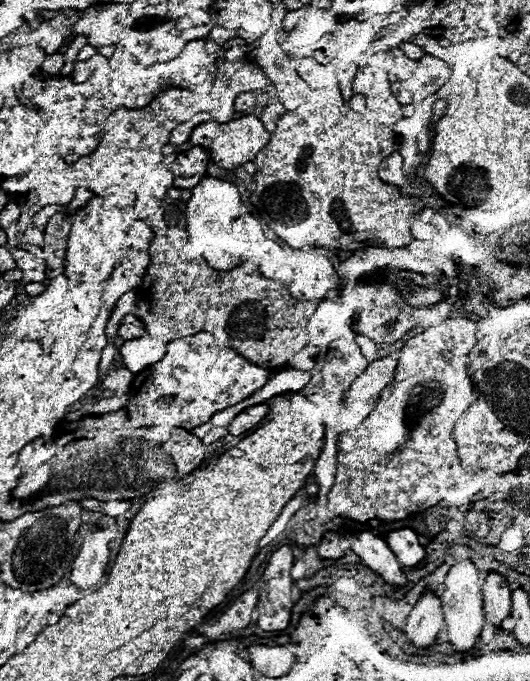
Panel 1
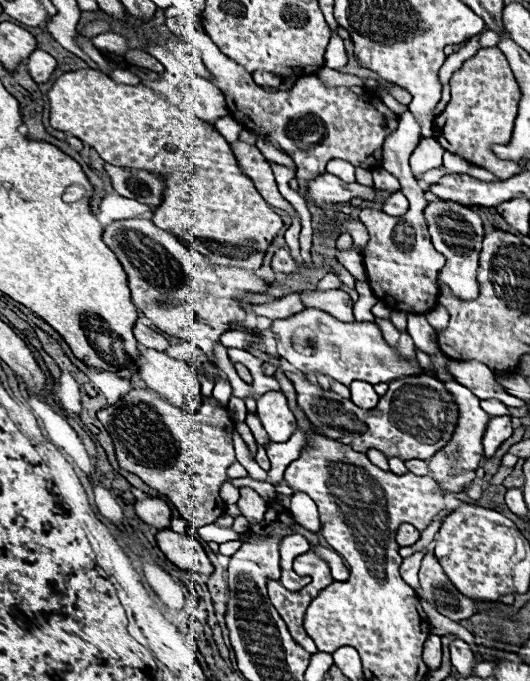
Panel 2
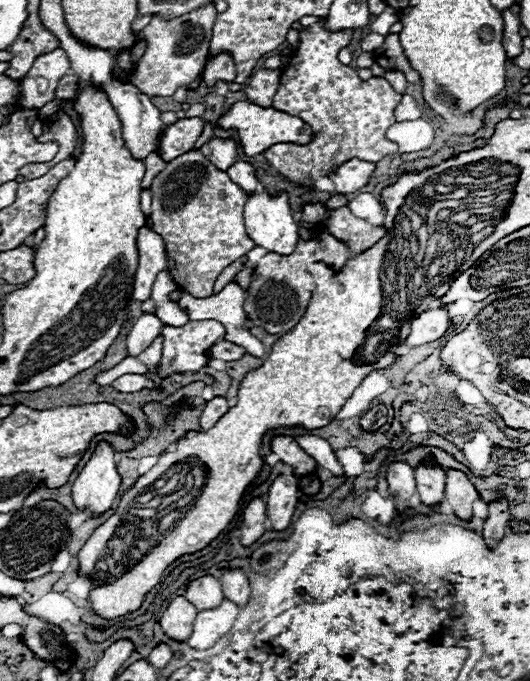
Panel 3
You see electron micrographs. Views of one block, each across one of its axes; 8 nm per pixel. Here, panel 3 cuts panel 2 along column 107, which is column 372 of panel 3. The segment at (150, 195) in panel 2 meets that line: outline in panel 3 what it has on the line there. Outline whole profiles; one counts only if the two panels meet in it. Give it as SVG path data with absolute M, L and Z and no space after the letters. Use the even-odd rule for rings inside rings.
M352 158L344 164L340 164L332 174L330 180L336 186L338 194L352 194L356 190L360 190L362 186L366 186L368 178L374 172L374 164L372 162L364 162L358 158Z

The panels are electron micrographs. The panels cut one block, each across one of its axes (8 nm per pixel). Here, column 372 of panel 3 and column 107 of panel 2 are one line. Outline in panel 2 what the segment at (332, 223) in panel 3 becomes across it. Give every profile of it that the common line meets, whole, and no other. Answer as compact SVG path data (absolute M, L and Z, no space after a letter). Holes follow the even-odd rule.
M118 220L104 228L104 242L116 252L128 274L132 302L162 332L188 340L202 348L214 364L214 346L232 324L246 318L242 300L246 294L266 294L270 282L244 268L214 266L202 254L180 244L172 234L156 228L152 220Z

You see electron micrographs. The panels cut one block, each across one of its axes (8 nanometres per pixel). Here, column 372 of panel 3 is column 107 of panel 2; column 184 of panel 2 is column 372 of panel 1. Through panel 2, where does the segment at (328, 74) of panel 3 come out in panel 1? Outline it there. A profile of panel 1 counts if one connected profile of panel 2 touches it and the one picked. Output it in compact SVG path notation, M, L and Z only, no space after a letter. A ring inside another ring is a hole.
M332 77L324 88L312 88L312 100L305 100L296 108L286 112L276 130L270 134L268 146L254 158L260 174L254 182L262 194L252 194L252 204L258 218L286 244L292 248L302 248L306 244L326 246L326 248L358 248L356 242L368 242L384 248L398 248L412 242L410 220L418 198L406 198L398 188L386 184L378 178L378 166L390 154L398 150L400 136L374 120L374 112L352 112L348 102L342 100L338 86L332 88ZM280 190L280 192L278 192ZM280 224L284 230L276 230Z

